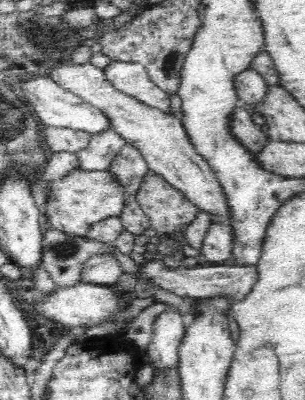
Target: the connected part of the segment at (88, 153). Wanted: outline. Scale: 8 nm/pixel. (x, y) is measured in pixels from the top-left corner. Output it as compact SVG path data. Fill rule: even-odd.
M110 128L95 133L89 144L78 151L80 169L84 170L107 170L111 165L116 153L126 145L125 141Z

